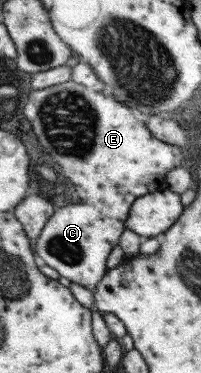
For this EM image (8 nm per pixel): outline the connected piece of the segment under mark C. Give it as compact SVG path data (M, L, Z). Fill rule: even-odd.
M86 202L59 208L48 219L47 226L36 243L36 253L42 264L54 268L72 283L77 282L94 292L106 276L106 262L112 250L119 245L126 230L123 220L106 214L104 210Z

